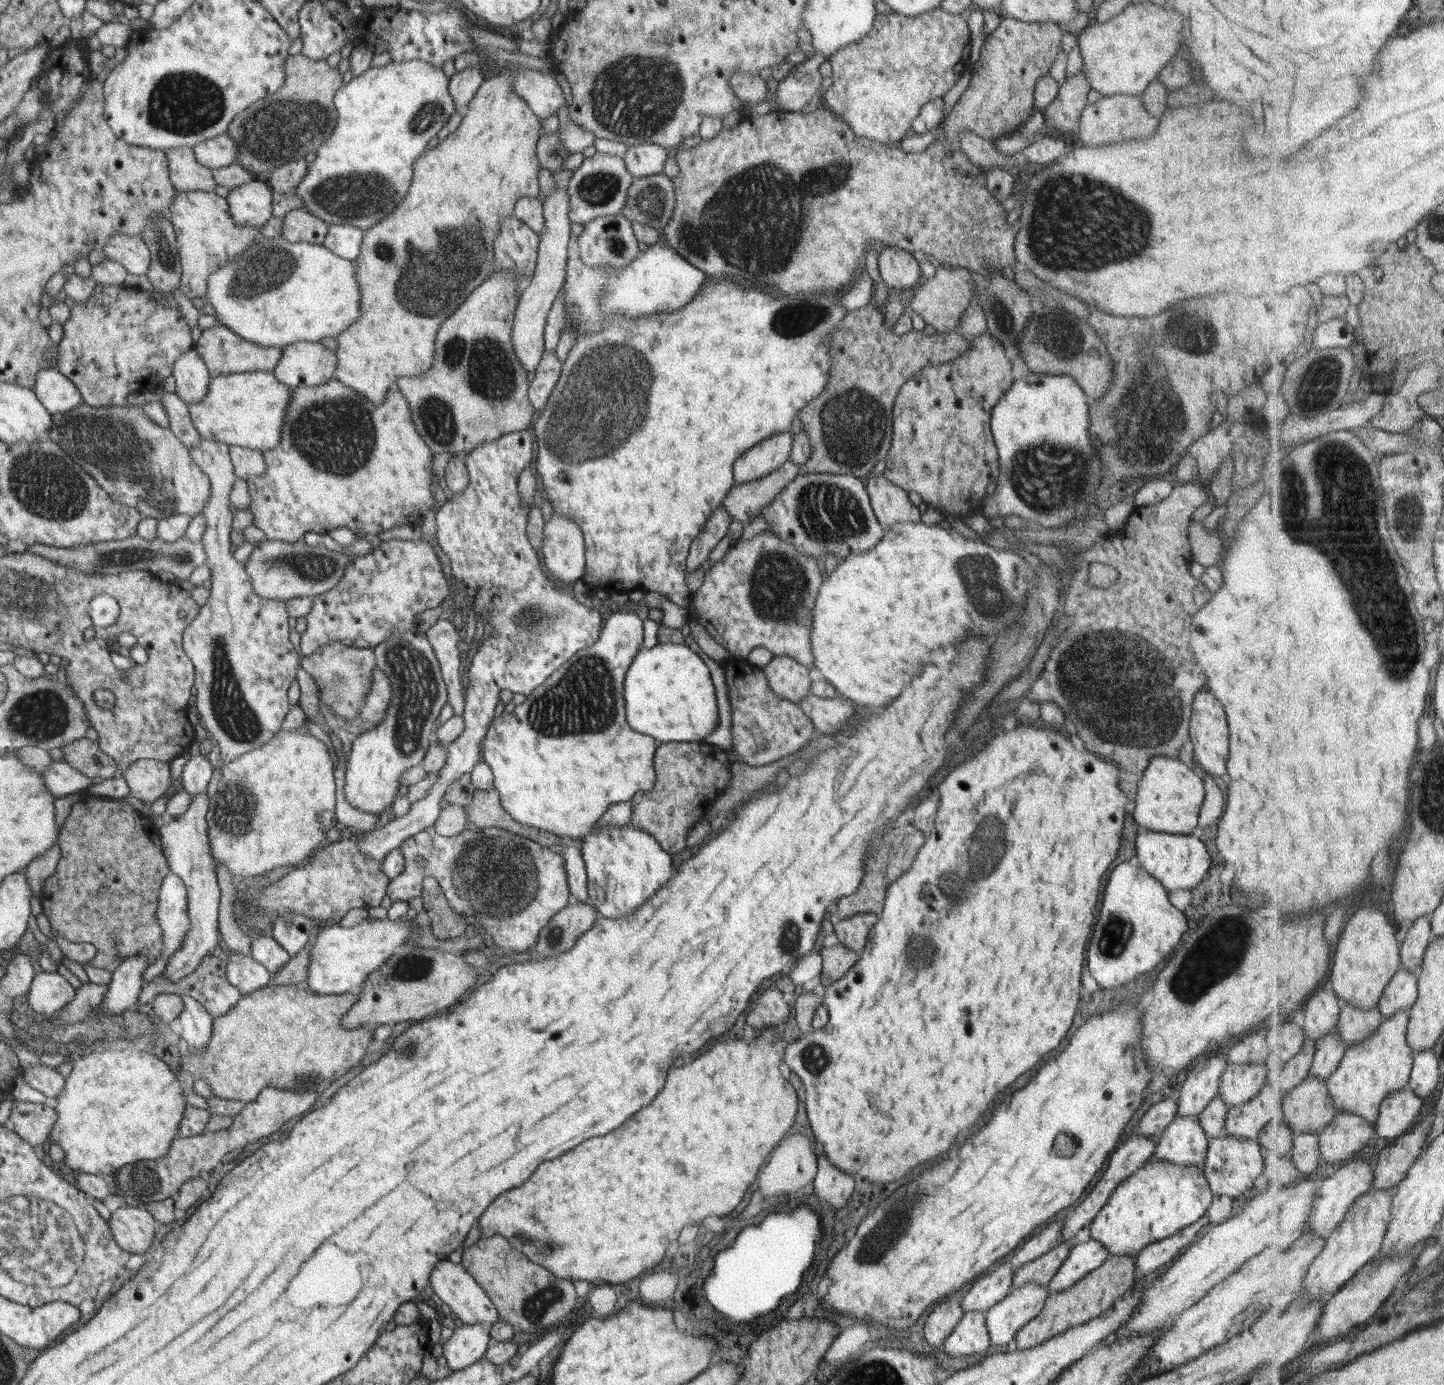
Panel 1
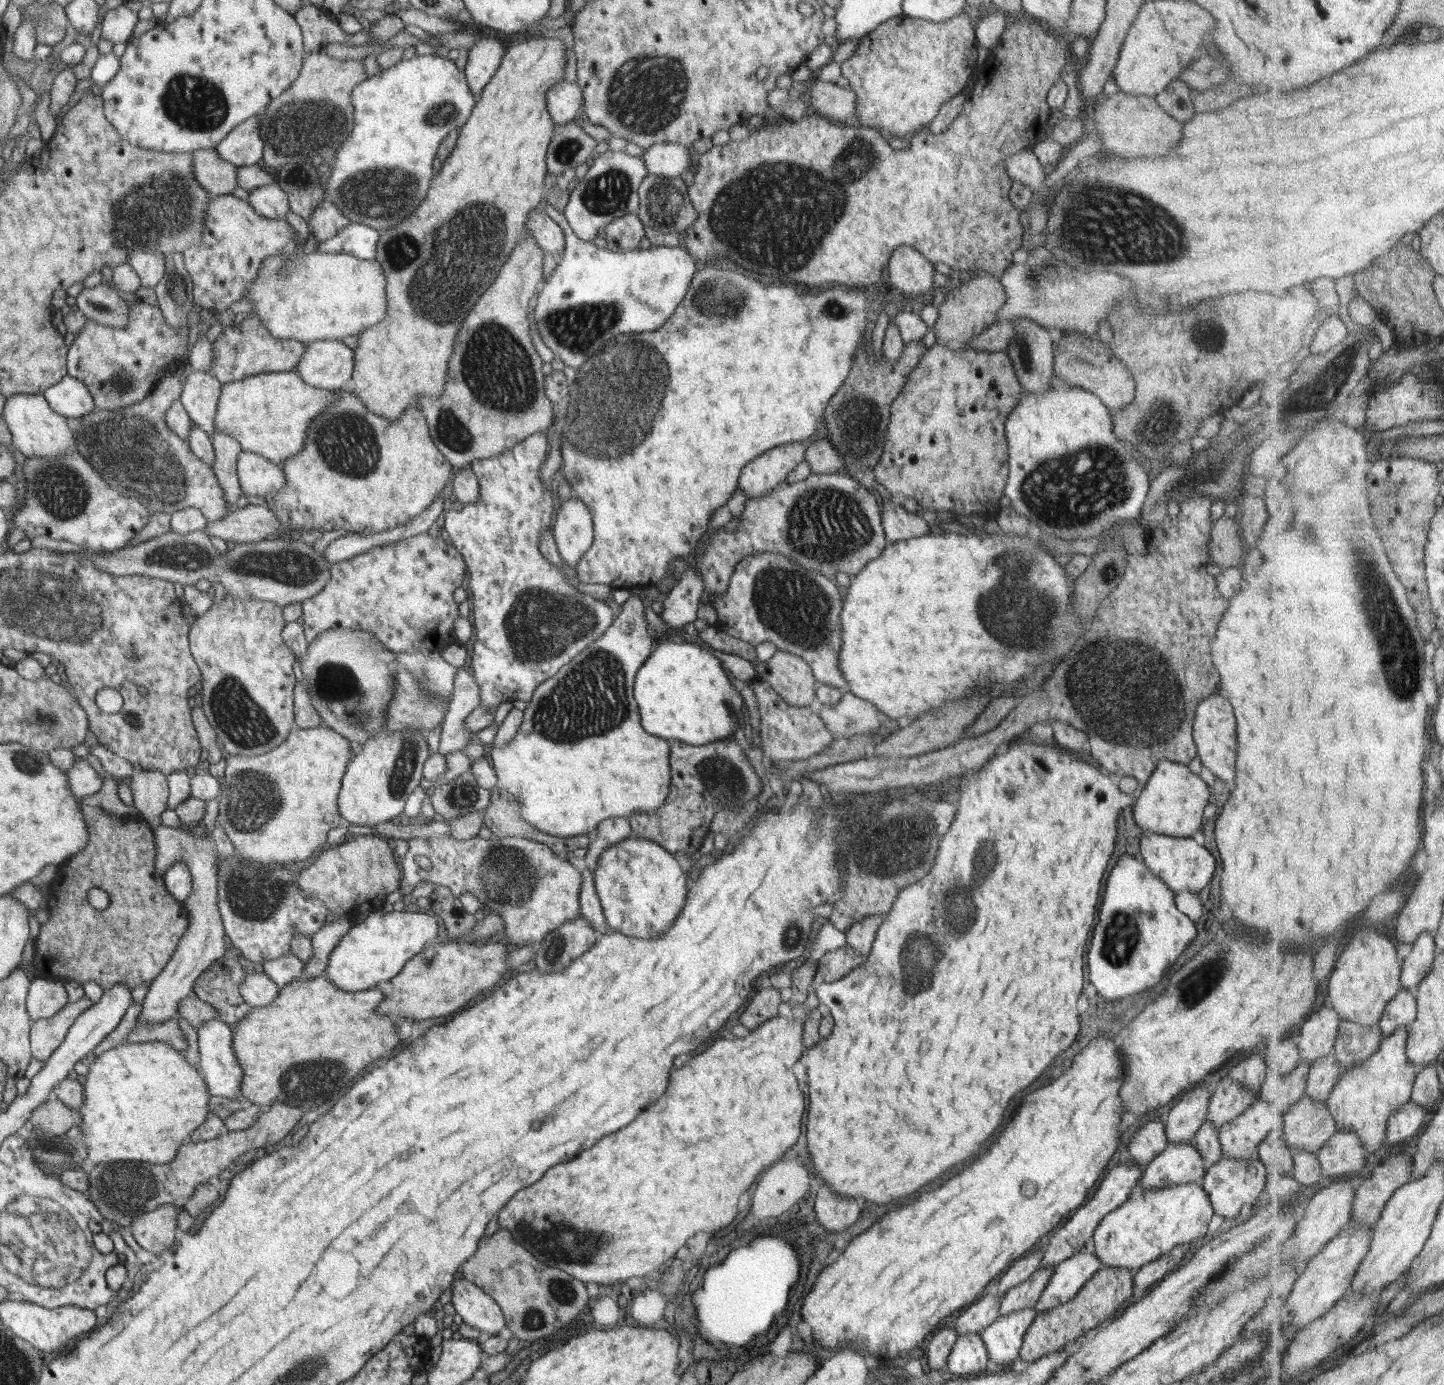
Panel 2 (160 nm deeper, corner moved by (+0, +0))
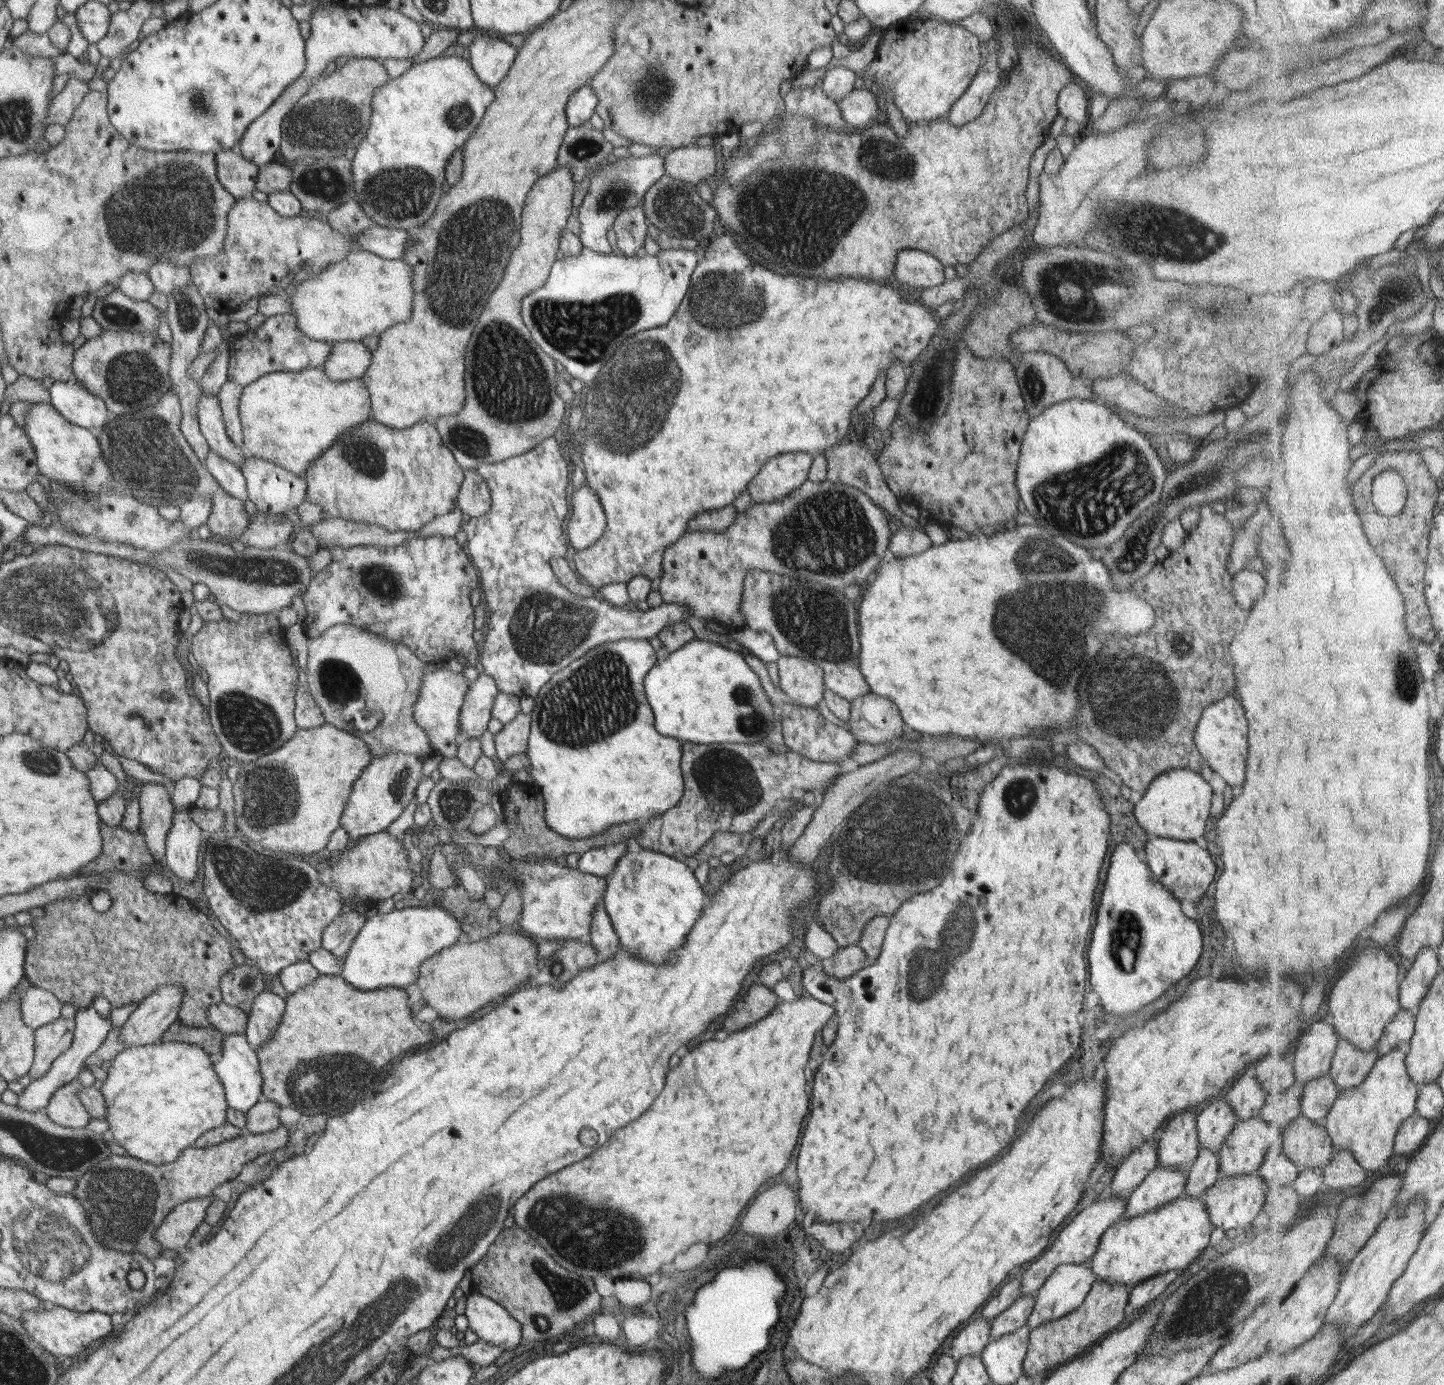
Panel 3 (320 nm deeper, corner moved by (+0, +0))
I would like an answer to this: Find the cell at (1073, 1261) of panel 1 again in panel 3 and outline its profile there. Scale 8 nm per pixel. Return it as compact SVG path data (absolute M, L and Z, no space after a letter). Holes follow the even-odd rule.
M1089 1264L1059 1265L1036 1292L1027 1326L1032 1331L1076 1310L1097 1278Z

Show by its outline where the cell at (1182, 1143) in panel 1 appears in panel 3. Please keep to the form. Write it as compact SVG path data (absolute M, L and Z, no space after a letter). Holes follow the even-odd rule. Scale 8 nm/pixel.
M1158 1164L1127 1198L1123 1218L1152 1212L1184 1195L1186 1182L1188 1182L1188 1176L1184 1174L1185 1170L1181 1168Z

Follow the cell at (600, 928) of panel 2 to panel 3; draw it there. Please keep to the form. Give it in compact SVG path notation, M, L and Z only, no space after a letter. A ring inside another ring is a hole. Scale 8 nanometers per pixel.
M603 903L595 908L590 926L589 940L597 951L597 962L606 962L617 954L621 944Z

